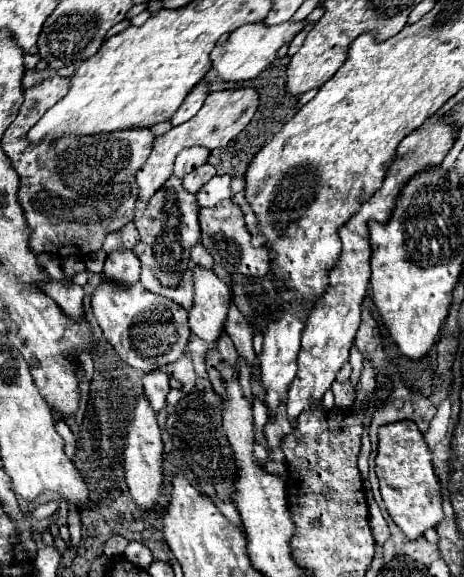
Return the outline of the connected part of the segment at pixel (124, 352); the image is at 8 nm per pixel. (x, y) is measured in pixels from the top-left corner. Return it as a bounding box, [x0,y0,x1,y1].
[91,282,191,374]

